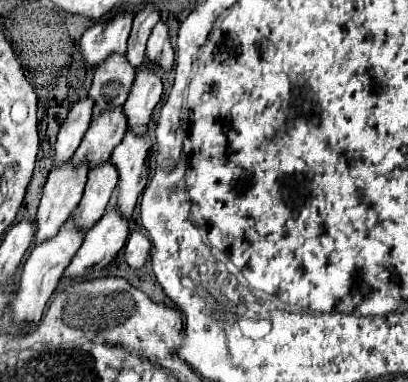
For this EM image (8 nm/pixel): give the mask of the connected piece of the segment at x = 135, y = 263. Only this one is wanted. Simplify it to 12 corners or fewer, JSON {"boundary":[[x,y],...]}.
{"boundary":[[137,228],[125,244],[125,260],[141,268],[151,244]]}

